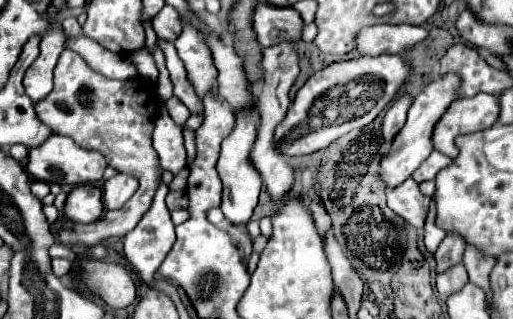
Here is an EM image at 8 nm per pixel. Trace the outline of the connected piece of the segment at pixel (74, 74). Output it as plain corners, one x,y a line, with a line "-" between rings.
64,49
54,69
54,89
48,93
48,97
34,103
34,111
36,117
52,129
52,133
74,139
82,149
102,153
109,166
136,177
139,182
134,197
126,201
122,209
107,211
96,223
74,223
72,227
64,227
58,233
60,243
84,249
100,244
110,235
126,235
134,229
142,215
150,209
162,175
158,153
152,147
154,119
158,113
156,85
140,75
128,81
106,79
94,73
80,55

